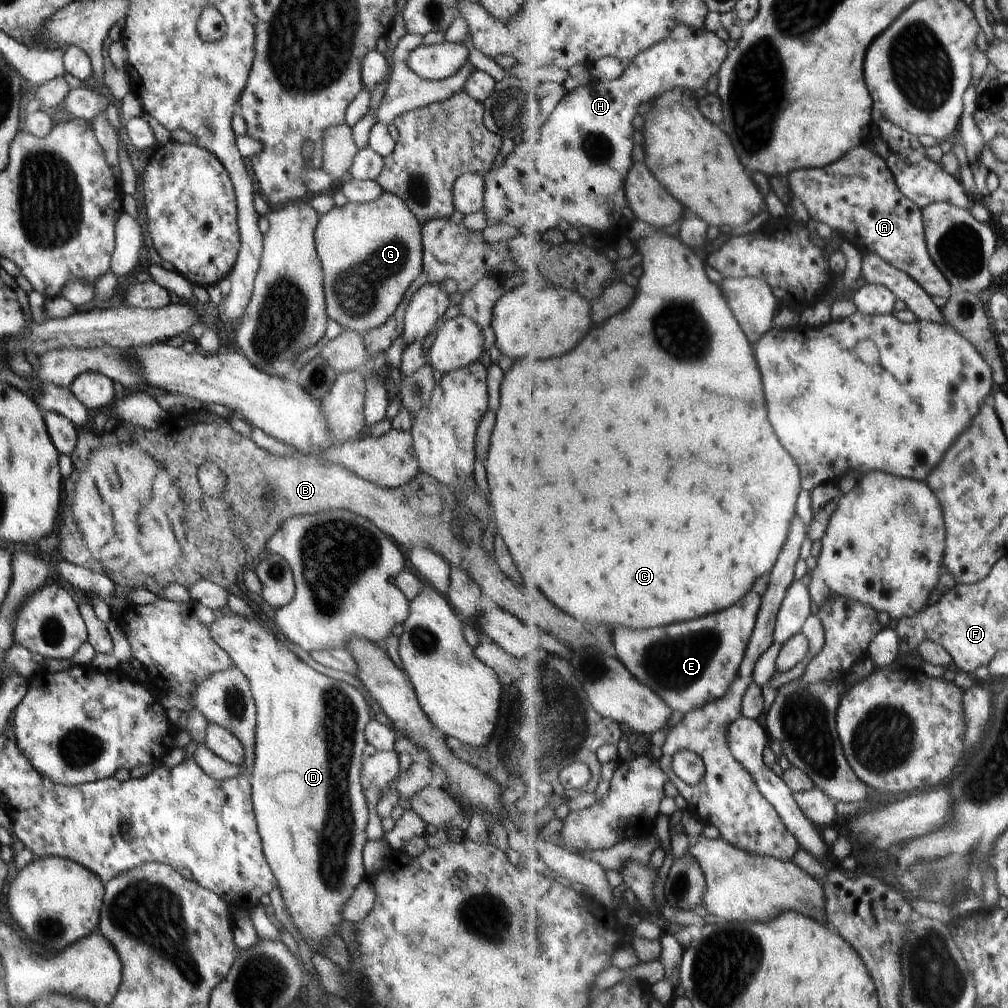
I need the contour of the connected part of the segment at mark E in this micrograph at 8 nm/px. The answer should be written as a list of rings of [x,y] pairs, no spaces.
[[[752,590],[736,606],[692,622],[678,622],[650,630],[618,626],[611,648],[628,670],[659,693],[670,708],[688,715],[724,698],[740,677],[740,668],[747,658],[763,602],[763,596]]]

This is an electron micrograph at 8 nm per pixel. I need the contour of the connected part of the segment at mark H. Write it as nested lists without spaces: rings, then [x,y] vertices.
[[[680,25],[670,35],[670,38],[663,40],[656,46],[652,46],[652,48],[649,48],[646,52],[641,52],[634,59],[634,62],[627,63],[625,73],[619,79],[611,81],[598,81],[592,79],[587,85],[578,87],[578,90],[574,89],[573,91],[569,91],[568,96],[564,98],[562,104],[558,106],[548,122],[542,127],[541,133],[536,136],[528,136],[526,139],[519,140],[516,143],[514,150],[512,150],[504,160],[500,160],[494,168],[483,174],[484,192],[481,211],[484,213],[484,218],[488,224],[486,232],[504,232],[506,235],[509,235],[525,231],[530,234],[536,234],[538,233],[538,230],[544,232],[544,228],[546,228],[546,232],[541,235],[554,237],[562,227],[572,222],[572,224],[578,226],[578,229],[580,229],[580,226],[586,226],[586,231],[583,231],[586,236],[589,235],[588,232],[590,230],[606,230],[606,228],[618,224],[618,222],[630,212],[628,208],[632,208],[632,205],[628,202],[627,180],[632,167],[636,166],[636,163],[634,162],[634,148],[636,148],[636,124],[634,124],[634,120],[636,120],[636,116],[638,116],[638,112],[640,112],[640,106],[651,100],[656,101],[664,94],[664,92],[672,93],[675,89],[683,90],[686,88],[691,92],[695,92],[698,88],[706,86],[706,84],[710,82],[711,75],[719,76],[720,69],[726,62],[729,51],[728,44],[726,44],[726,42],[715,32],[709,31],[707,28],[700,30],[694,27]]]

